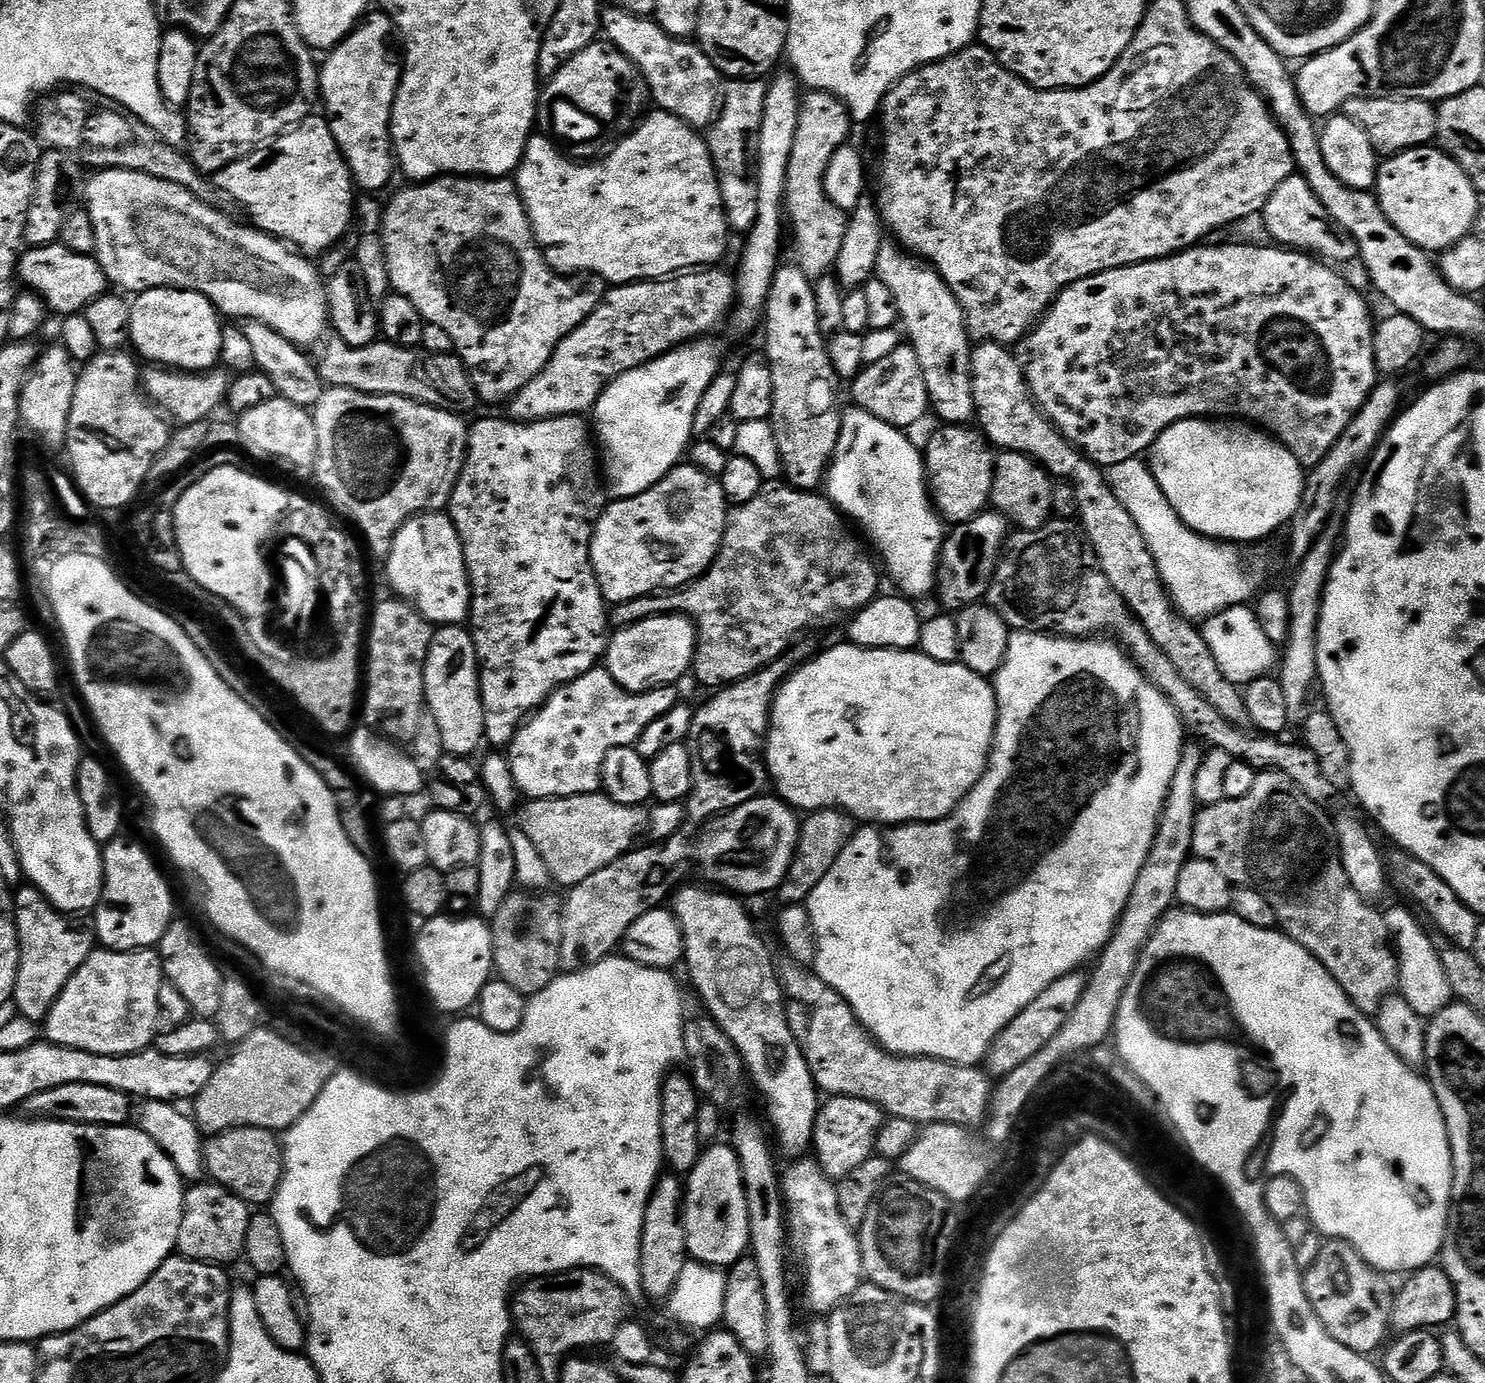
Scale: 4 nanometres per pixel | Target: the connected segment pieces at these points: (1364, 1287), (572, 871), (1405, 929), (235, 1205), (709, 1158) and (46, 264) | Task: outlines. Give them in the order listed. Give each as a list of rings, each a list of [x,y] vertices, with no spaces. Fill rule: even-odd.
[[[1328,1240],[1314,1266],[1304,1272],[1304,1289],[1310,1306],[1314,1306],[1314,1314],[1322,1318],[1322,1326],[1342,1346],[1350,1346],[1355,1352],[1376,1354],[1385,1347],[1392,1326],[1394,1288],[1388,1285],[1388,1280],[1385,1273],[1369,1266],[1343,1240]]]
[[[603,791],[581,796],[551,796],[549,800],[528,800],[525,805],[520,812],[518,828],[534,842],[534,847],[541,854],[551,879],[560,883],[564,890],[571,890],[578,882],[586,882],[590,874],[610,866],[619,856],[632,851],[636,842],[632,840],[645,835],[650,815],[647,807],[638,804],[622,806],[622,802],[614,802],[604,795]]]
[[[1404,908],[1387,909],[1384,912],[1384,921],[1388,923],[1389,933],[1394,941],[1400,971],[1399,995],[1404,996],[1406,1002],[1410,1002],[1410,1010],[1414,1010],[1414,1014],[1431,1018],[1437,1016],[1445,1006],[1453,1003],[1454,997],[1450,990],[1450,982],[1446,978],[1446,970],[1442,970],[1442,958],[1436,949],[1436,940],[1428,937],[1424,930],[1425,925],[1420,925],[1416,921],[1417,913],[1412,912],[1407,912]]]
[[[196,1182],[184,1193],[182,1226],[178,1230],[176,1252],[188,1260],[229,1266],[243,1257],[246,1226],[250,1226],[253,1209],[242,1198],[215,1182]]]
[[[727,1143],[705,1147],[692,1172],[686,1176],[684,1229],[689,1257],[695,1263],[727,1270],[749,1251],[750,1214],[736,1152]]]
[[[62,242],[47,244],[41,248],[29,247],[27,251],[18,260],[19,283],[24,283],[23,287],[25,289],[31,290],[43,298],[49,309],[53,313],[60,312],[61,317],[83,313],[90,302],[94,302],[98,297],[109,291],[110,281],[108,275],[102,270],[102,266],[96,260],[95,255],[78,254],[67,248]]]

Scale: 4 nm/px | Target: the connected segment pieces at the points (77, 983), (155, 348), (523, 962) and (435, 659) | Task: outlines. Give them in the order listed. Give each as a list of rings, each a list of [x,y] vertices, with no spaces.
[[[97,947],[66,982],[48,1019],[43,1021],[43,1035],[49,1044],[103,1056],[125,1056],[151,1049],[162,1024],[158,990],[165,982],[156,948],[115,952],[113,948]]]
[[[151,288],[139,293],[131,306],[128,339],[141,361],[181,372],[207,372],[221,363],[222,317],[201,292]]]
[[[513,890],[502,902],[501,909],[498,910],[495,917],[490,920],[492,925],[492,937],[494,938],[494,972],[499,979],[506,981],[510,986],[514,986],[514,990],[518,990],[526,998],[530,998],[534,994],[538,994],[546,986],[550,986],[550,982],[555,980],[560,967],[560,951],[562,950],[562,918],[564,917],[564,909],[562,907],[561,897],[542,896],[546,894],[533,894],[528,890]]]
[[[440,626],[433,631],[430,650],[424,663],[424,703],[442,734],[442,746],[447,755],[471,757],[472,751],[479,744],[485,743],[484,707],[480,697],[480,659],[476,656],[472,633],[467,627]]]

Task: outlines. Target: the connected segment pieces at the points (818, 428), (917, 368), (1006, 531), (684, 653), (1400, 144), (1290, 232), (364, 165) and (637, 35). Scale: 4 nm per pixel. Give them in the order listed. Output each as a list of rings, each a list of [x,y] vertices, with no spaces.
[[[795,263],[787,264],[776,269],[768,291],[768,301],[762,309],[762,324],[768,327],[764,332],[762,352],[770,362],[770,374],[774,374],[774,406],[770,423],[778,442],[783,479],[794,488],[816,490],[825,483],[828,465],[832,463],[832,455],[840,437],[842,381],[834,370],[826,338],[818,326],[818,306],[814,302],[815,283]]]
[[[907,342],[901,343],[900,347],[893,350],[891,354],[886,354],[886,358],[882,358],[882,362],[874,362],[865,366],[855,380],[851,381],[850,388],[852,388],[851,403],[855,407],[866,410],[870,414],[874,414],[874,418],[901,430],[912,430],[912,427],[930,412],[926,378],[922,378],[922,366],[918,363],[918,354],[914,354],[912,345]]]
[[[985,510],[973,520],[955,525],[947,533],[940,550],[938,565],[938,596],[949,613],[955,614],[961,608],[979,604],[985,599],[992,585],[996,568],[1004,554],[1010,535],[1010,521],[995,510]]]
[[[683,614],[651,616],[629,628],[613,631],[606,644],[608,673],[628,692],[679,685],[679,680],[693,671],[695,659],[696,626]]]
[[[1354,98],[1344,103],[1343,115],[1349,116],[1370,138],[1377,157],[1396,156],[1411,148],[1422,148],[1436,140],[1436,109],[1431,100],[1418,98]]]
[[[1294,174],[1270,194],[1270,202],[1266,202],[1262,213],[1264,219],[1264,228],[1273,236],[1277,245],[1283,246],[1289,250],[1299,250],[1305,254],[1311,254],[1324,262],[1331,262],[1333,265],[1341,266],[1347,260],[1355,261],[1358,253],[1356,243],[1351,238],[1340,238],[1344,240],[1332,240],[1328,232],[1324,232],[1323,224],[1329,223],[1328,211],[1322,202],[1310,190],[1306,178],[1299,174]]]
[[[376,10],[361,28],[353,27],[348,35],[325,55],[328,57],[322,60],[318,68],[318,92],[322,97],[322,108],[324,104],[323,115],[334,134],[334,142],[344,155],[355,187],[359,191],[361,188],[361,193],[364,194],[380,194],[380,191],[391,182],[392,175],[397,175],[398,172],[398,161],[392,143],[392,107],[396,93],[400,91],[402,75],[398,44],[397,41],[396,44],[392,41],[392,35],[395,37],[397,32],[391,16],[383,10]]]
[[[611,6],[603,9],[602,32],[607,43],[634,61],[644,75],[651,99],[659,111],[674,114],[697,130],[707,129],[716,119],[722,103],[722,74],[699,43],[666,34],[655,19]]]

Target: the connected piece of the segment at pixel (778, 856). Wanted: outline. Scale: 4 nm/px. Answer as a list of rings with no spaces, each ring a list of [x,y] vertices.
[[[761,794],[755,800],[738,806],[734,811],[725,812],[707,829],[709,832],[698,840],[698,868],[700,864],[705,878],[708,879],[705,881],[711,882],[717,889],[733,893],[740,898],[760,896],[763,892],[775,893],[782,878],[786,878],[786,870],[790,870],[790,862],[796,853],[797,844],[800,843],[801,821],[797,813],[783,800],[775,795],[768,795]]]

